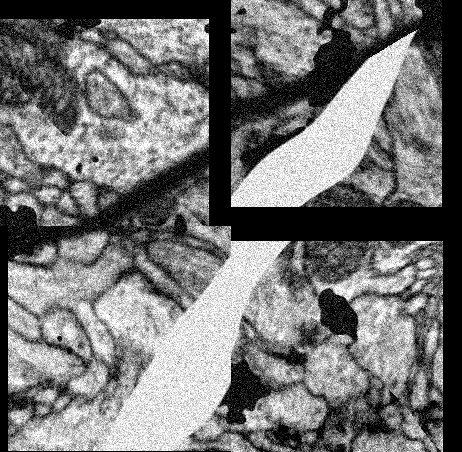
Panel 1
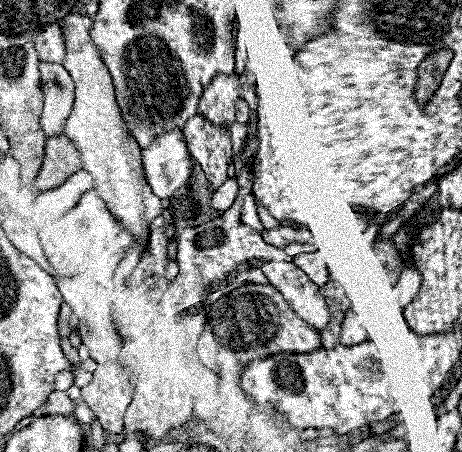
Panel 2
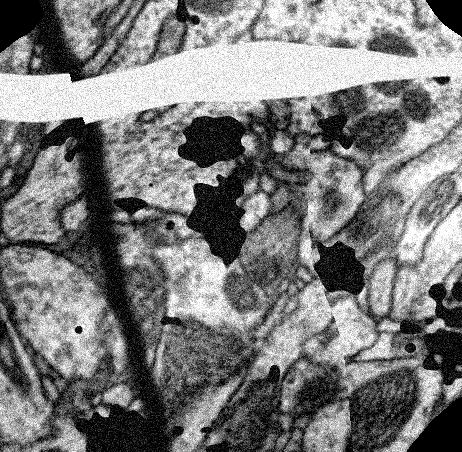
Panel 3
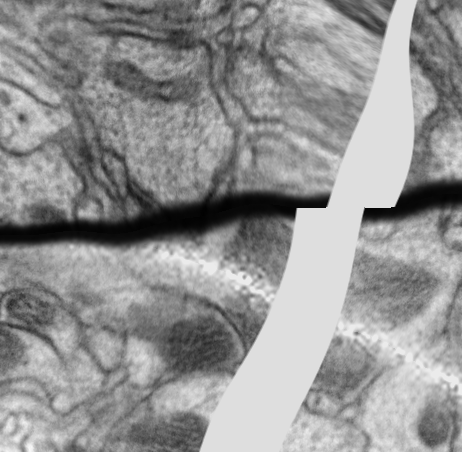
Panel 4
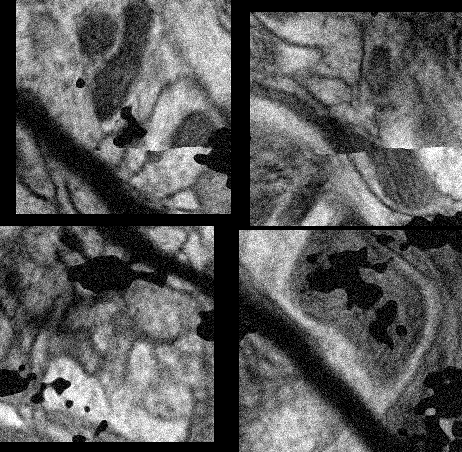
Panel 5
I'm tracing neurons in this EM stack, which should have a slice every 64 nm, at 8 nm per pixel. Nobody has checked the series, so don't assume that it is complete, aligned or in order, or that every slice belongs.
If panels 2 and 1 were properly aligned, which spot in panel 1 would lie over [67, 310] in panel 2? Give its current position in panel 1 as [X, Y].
[260, 436]

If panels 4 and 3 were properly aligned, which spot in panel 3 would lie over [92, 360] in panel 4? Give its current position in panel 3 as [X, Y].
[392, 297]

